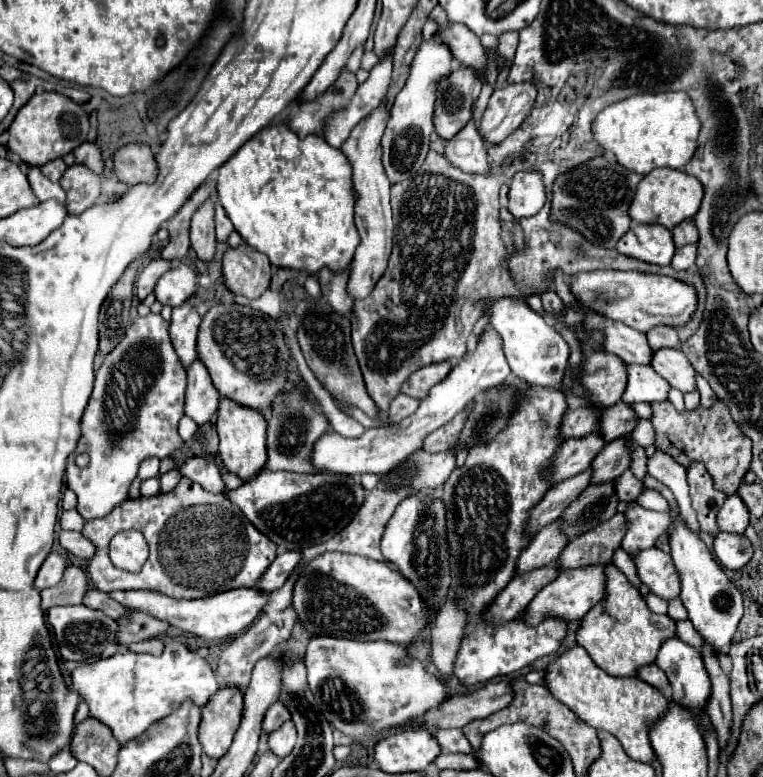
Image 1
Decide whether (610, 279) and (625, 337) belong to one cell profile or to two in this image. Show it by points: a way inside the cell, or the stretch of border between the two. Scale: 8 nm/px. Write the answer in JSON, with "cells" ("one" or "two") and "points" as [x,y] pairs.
{"cells":"two","points":[[591,310],[595,310],[599,314],[609,317],[612,321],[619,321],[645,334]]}

